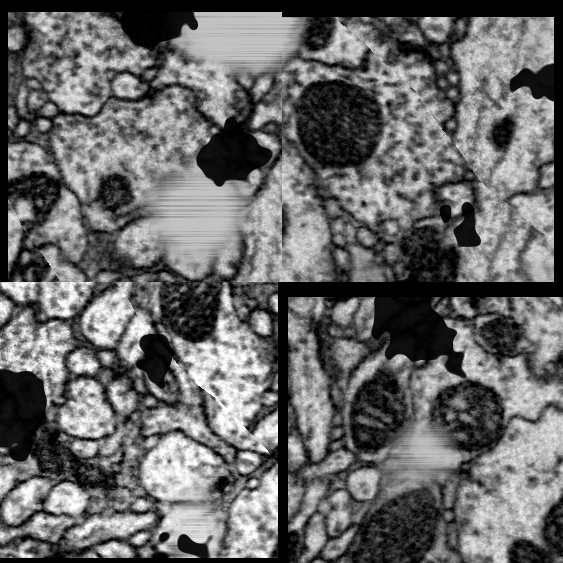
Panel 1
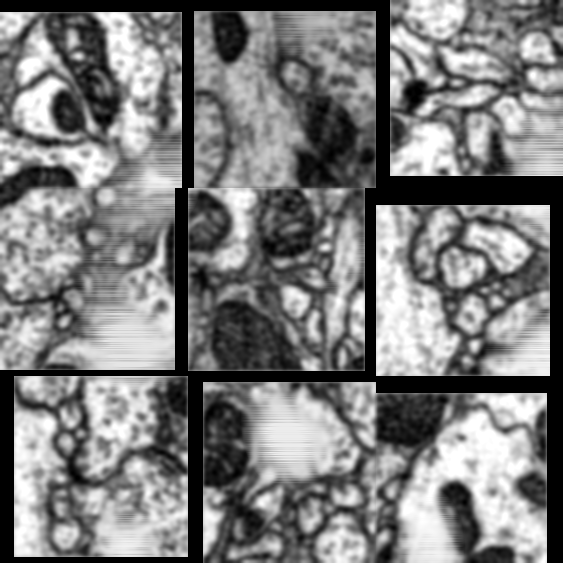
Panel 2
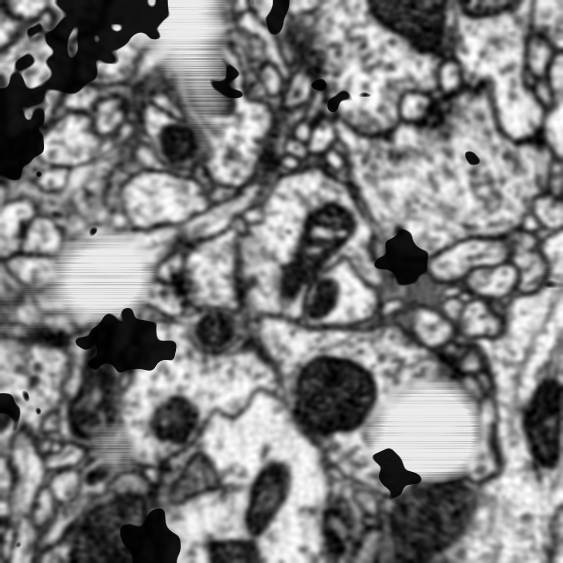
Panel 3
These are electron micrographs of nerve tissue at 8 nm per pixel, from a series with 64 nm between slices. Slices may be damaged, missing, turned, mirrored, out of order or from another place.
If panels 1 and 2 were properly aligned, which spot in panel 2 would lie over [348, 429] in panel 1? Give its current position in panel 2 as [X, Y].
[316, 247]

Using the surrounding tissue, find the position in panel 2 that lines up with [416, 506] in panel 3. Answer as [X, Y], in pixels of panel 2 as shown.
[339, 128]

